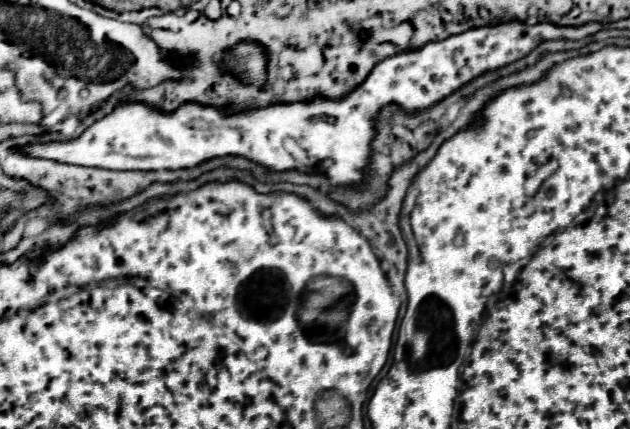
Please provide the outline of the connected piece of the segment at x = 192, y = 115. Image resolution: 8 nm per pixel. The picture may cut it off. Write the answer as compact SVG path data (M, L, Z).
M508 20L506 24L470 28L470 32L428 42L418 50L388 56L372 68L366 82L342 100L326 100L322 96L322 100L304 100L298 104L270 104L270 108L254 108L254 112L238 112L238 116L226 116L222 108L202 108L202 104L182 104L178 112L166 116L166 112L154 112L148 104L122 100L76 140L26 144L20 152L24 156L110 170L176 170L232 154L244 156L270 170L320 170L334 184L356 186L364 176L364 166L368 166L374 116L384 104L394 100L408 112L430 108L468 80L526 56L544 40L580 40L608 26L610 24L584 24L582 28L558 28L556 24L528 26L520 20Z

